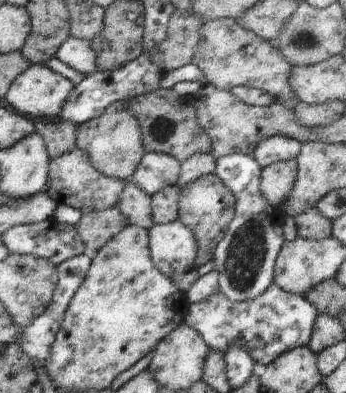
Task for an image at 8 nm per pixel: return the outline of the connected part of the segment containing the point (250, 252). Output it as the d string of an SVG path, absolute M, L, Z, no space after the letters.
M233 153L215 158L214 173L235 195L235 216L222 241L216 246L213 269L217 271L219 290L233 302L243 302L264 293L273 282L276 258L284 245L285 213L275 208L260 191L260 164L250 155Z

